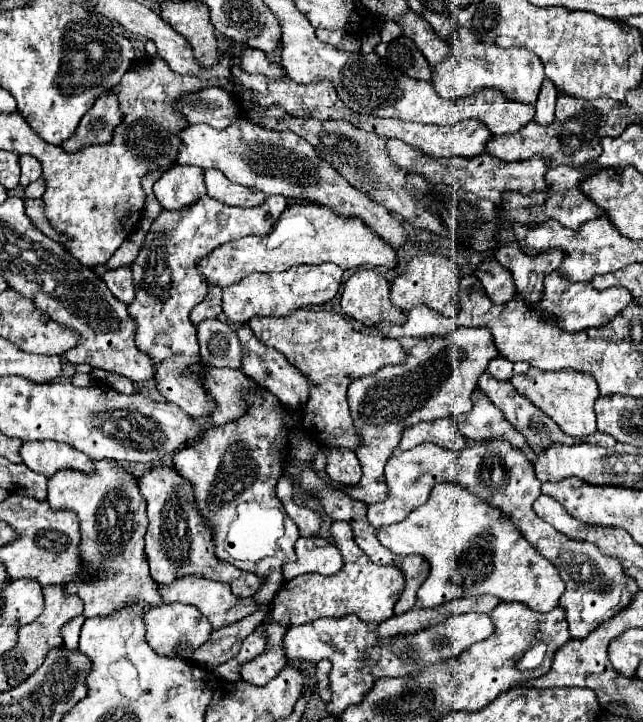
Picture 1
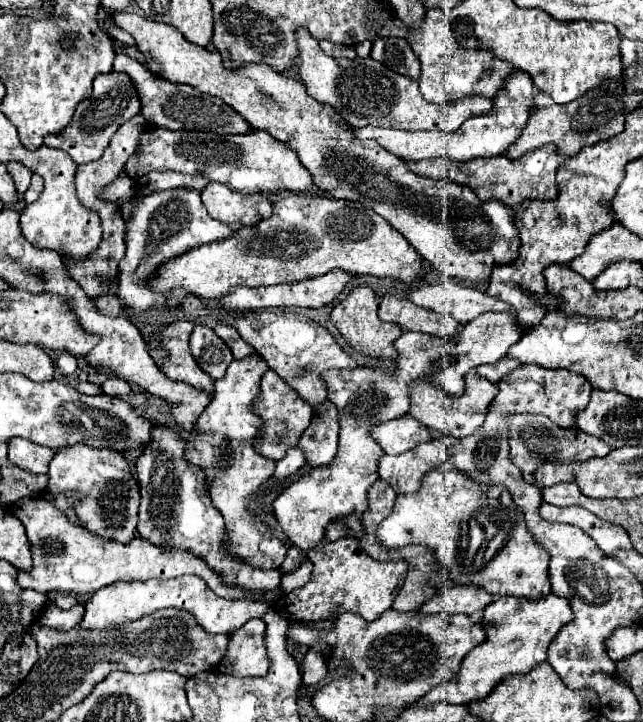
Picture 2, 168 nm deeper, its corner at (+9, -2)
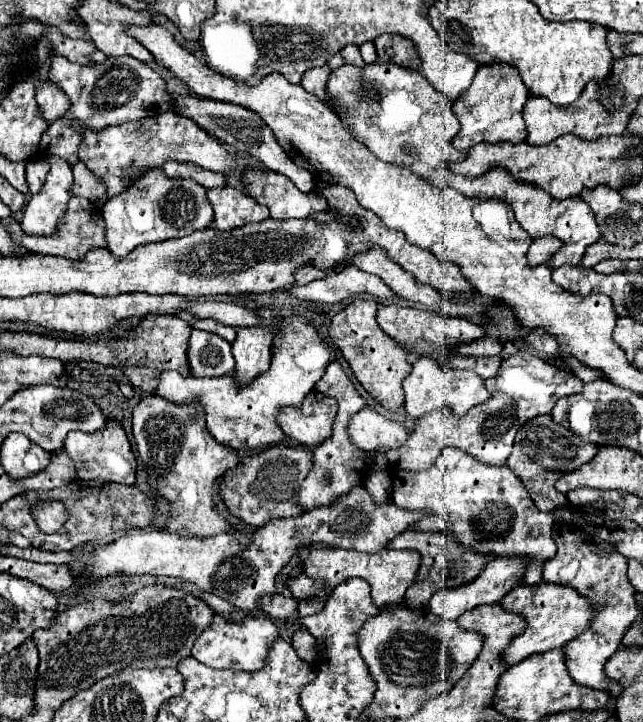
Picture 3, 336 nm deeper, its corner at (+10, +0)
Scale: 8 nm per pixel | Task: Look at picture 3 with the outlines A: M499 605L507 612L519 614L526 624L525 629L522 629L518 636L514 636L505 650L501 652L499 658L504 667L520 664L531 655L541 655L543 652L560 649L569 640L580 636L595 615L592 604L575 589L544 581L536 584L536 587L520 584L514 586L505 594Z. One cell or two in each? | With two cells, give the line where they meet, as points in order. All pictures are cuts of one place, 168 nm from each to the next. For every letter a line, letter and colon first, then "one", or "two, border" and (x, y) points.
A: one

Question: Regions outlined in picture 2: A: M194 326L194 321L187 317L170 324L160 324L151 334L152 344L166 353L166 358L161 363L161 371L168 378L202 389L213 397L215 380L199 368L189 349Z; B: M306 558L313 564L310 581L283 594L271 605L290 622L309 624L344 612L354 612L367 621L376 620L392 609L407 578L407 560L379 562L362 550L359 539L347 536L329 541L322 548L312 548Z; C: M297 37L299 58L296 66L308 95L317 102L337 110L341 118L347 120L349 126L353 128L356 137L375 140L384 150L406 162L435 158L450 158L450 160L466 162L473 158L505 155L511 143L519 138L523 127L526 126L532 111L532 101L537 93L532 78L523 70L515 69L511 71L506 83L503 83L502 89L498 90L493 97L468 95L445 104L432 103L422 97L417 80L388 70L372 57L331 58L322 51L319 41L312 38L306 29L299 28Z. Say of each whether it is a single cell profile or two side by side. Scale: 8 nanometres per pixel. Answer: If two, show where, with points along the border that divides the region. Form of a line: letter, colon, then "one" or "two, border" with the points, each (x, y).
A: one
B: one
C: two, border (492, 97), (492, 106), (485, 113), (471, 115), (452, 133), (374, 125), (353, 129)

